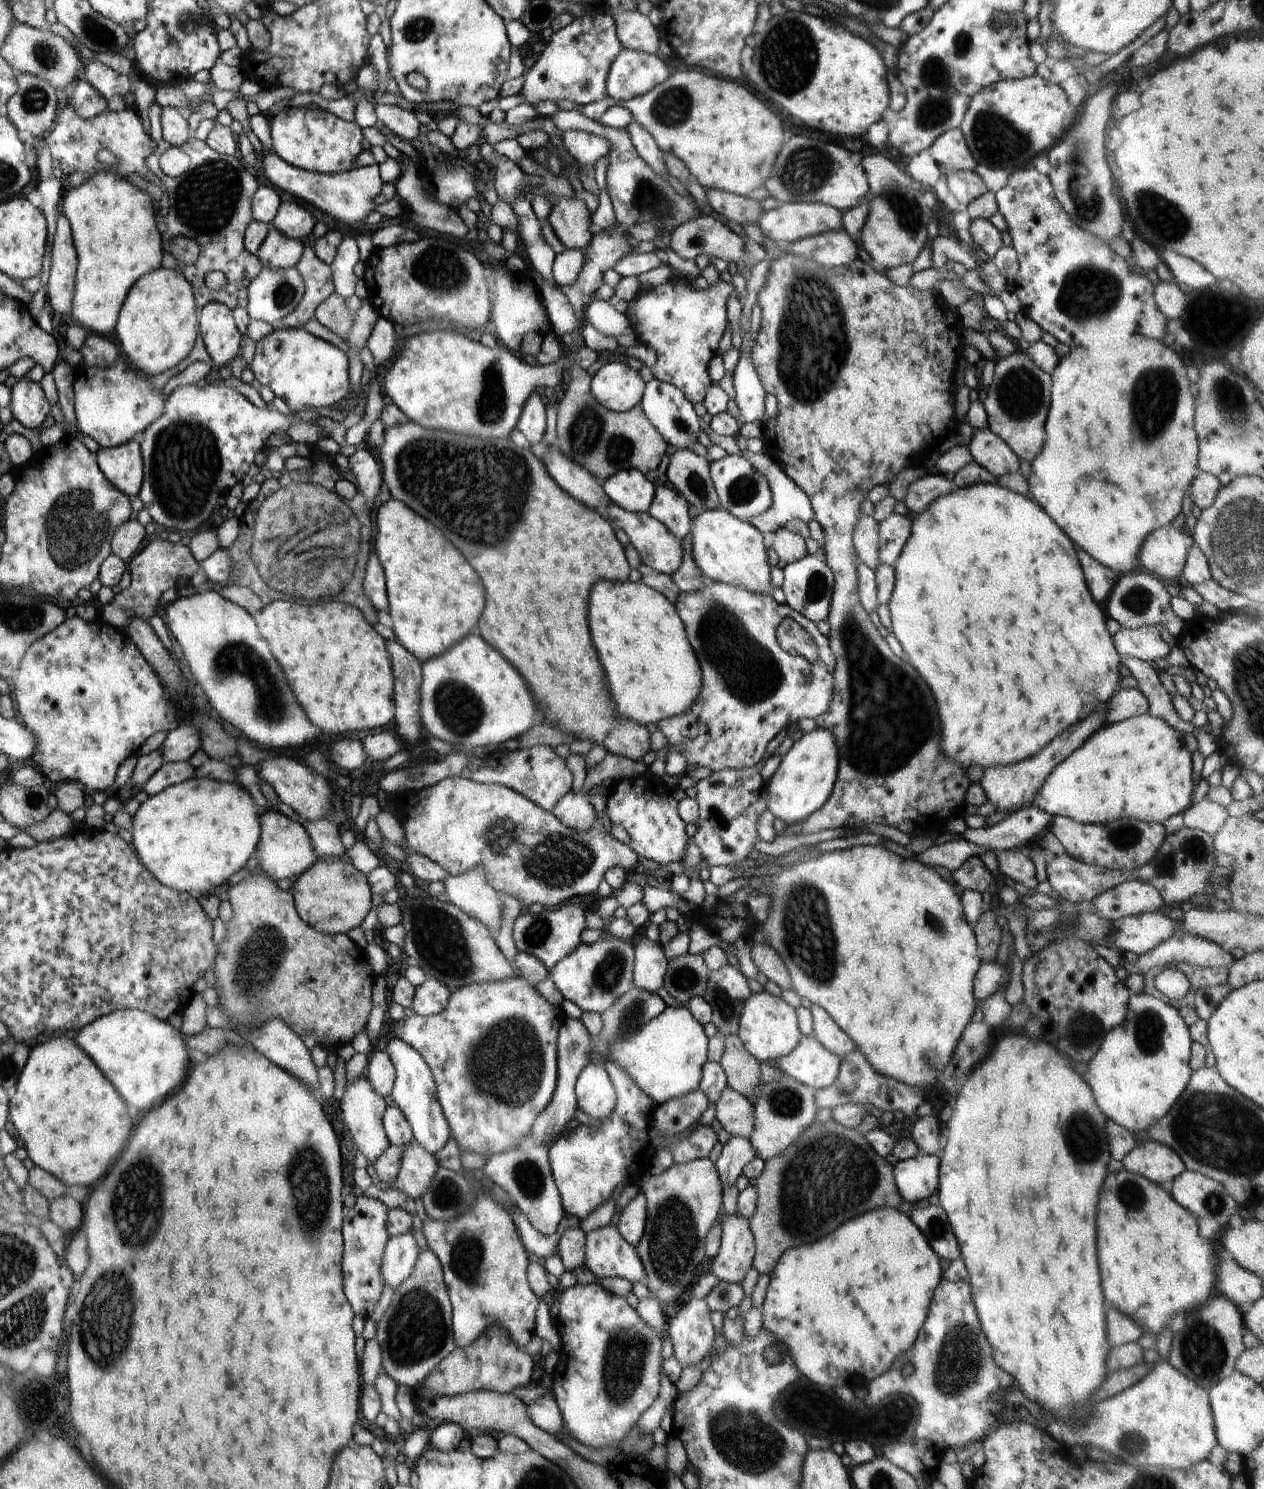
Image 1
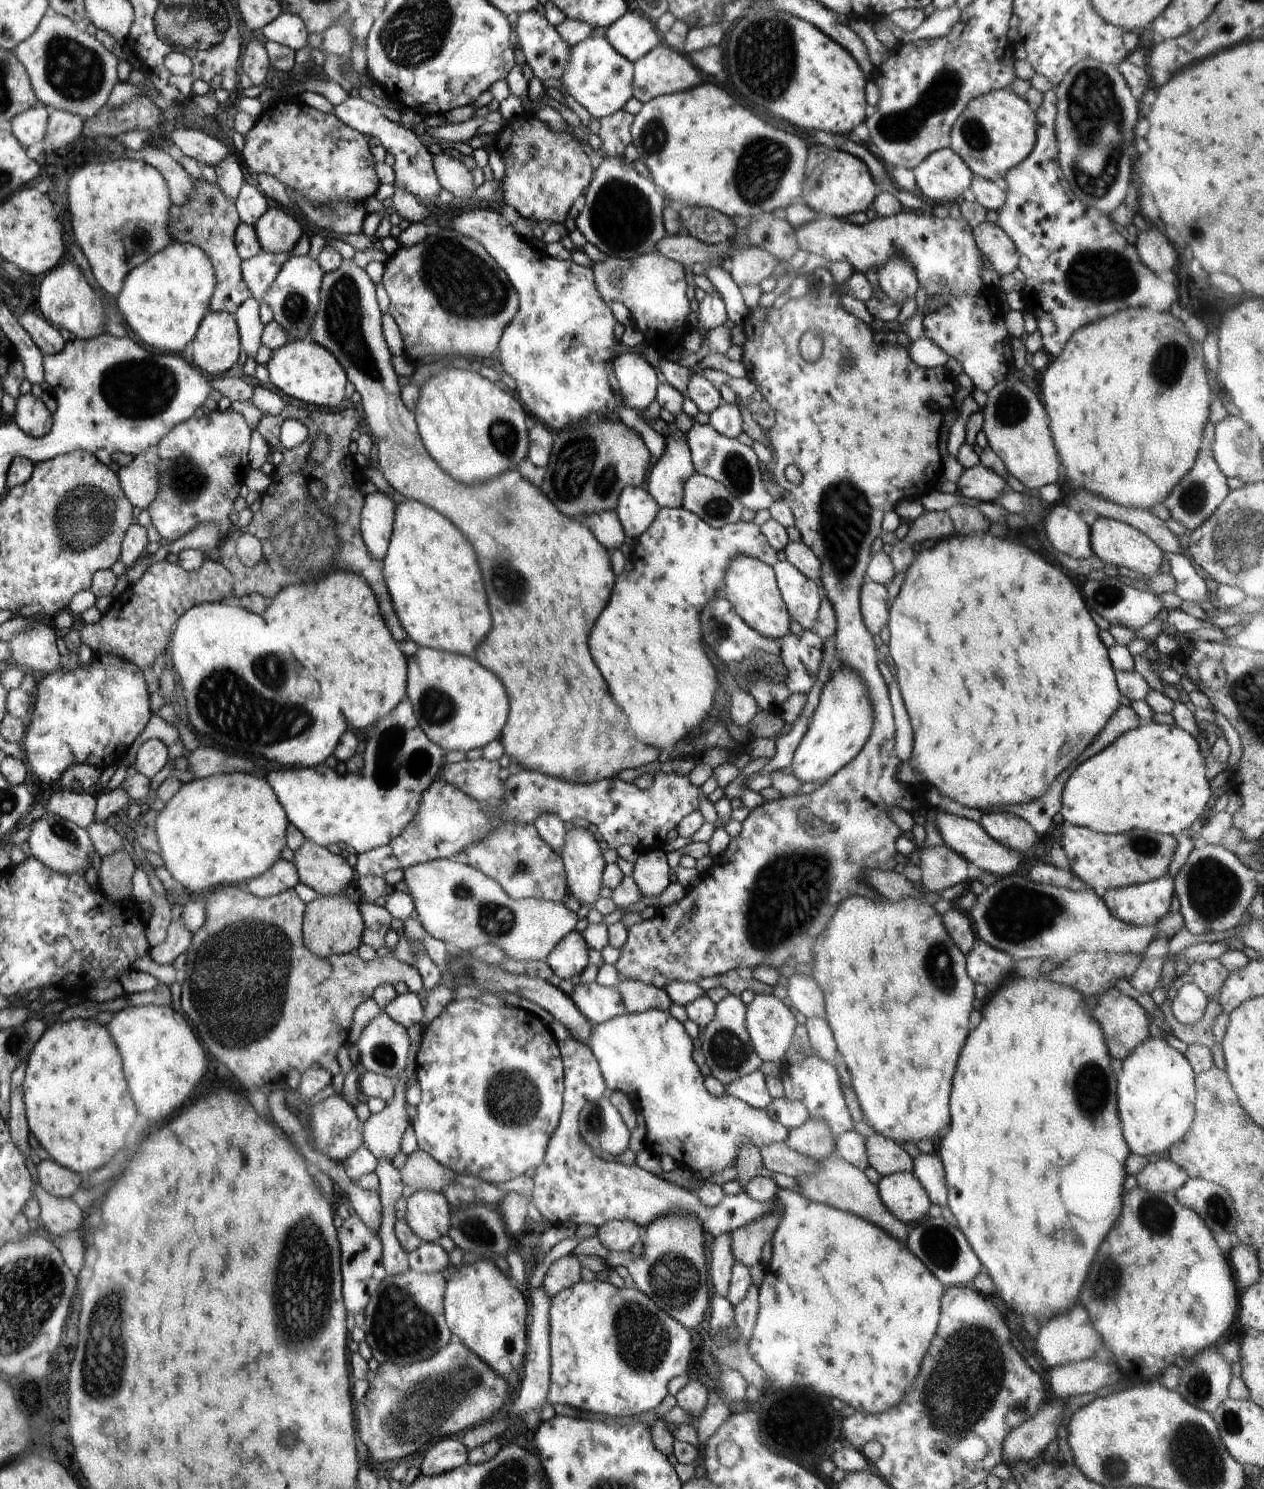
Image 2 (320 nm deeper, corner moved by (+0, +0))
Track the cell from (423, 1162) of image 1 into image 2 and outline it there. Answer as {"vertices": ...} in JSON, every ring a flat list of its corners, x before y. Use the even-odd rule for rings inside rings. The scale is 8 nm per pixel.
{"vertices":[[416,1190,406,1198,406,1217,405,1222,410,1229,422,1241,438,1243,438,1238,447,1236,450,1232,450,1210,452,1207,448,1204,446,1197,440,1192,432,1190]]}

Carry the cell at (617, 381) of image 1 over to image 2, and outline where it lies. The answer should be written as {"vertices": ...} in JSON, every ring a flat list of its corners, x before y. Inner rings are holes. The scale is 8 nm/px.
{"vertices":[[630,351,614,357,612,364,623,404,634,410,648,409,659,386,656,370,643,355]]}

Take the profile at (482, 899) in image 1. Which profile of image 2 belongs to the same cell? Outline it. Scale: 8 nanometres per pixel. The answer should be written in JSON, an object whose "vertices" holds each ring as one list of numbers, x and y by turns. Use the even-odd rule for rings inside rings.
{"vertices":[[462,858,439,859,410,866,408,870,404,870,403,881,408,886,408,892,414,900,424,930,431,937,446,943,450,949,472,951,480,946,491,945,508,952,511,960,546,961,554,946,564,936,575,931,576,924,580,920,576,913,566,908,565,902,546,902,537,898,513,900,496,880,467,865]]}

